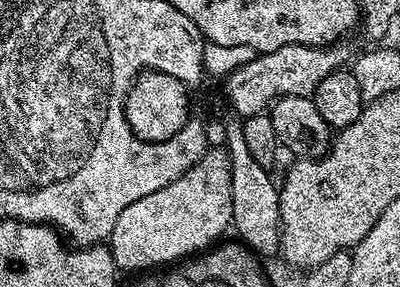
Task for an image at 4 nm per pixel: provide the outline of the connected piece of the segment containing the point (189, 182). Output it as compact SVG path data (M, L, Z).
M210 147L194 163L194 167L190 167L182 176L150 195L142 195L138 203L130 203L130 207L126 207L122 215L118 215L118 223L114 223L114 231L110 238L112 258L116 260L117 270L120 271L124 269L152 271L157 267L168 267L215 246L225 236L223 233L229 232L231 224L232 204L230 203L228 150L223 147L217 147L217 149Z

